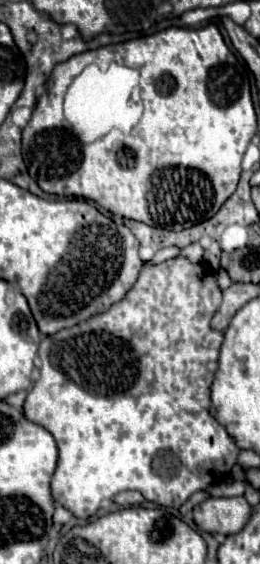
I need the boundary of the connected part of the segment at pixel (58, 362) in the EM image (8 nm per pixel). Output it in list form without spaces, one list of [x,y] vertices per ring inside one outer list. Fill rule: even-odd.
[[[182,255],[168,259],[164,263],[158,263],[158,265],[144,263],[144,267],[138,275],[138,281],[132,285],[132,289],[126,293],[126,297],[122,301],[114,303],[106,313],[96,313],[88,321],[78,323],[70,329],[62,329],[50,337],[46,337],[40,343],[40,361],[42,361],[40,379],[34,383],[32,391],[26,397],[24,417],[28,421],[38,423],[44,429],[48,429],[58,443],[58,451],[60,451],[58,467],[52,477],[52,497],[56,503],[66,507],[68,511],[72,511],[76,517],[88,519],[90,515],[94,515],[98,511],[98,507],[104,499],[112,499],[120,491],[134,489],[134,491],[140,491],[146,501],[152,501],[162,507],[178,507],[180,509],[194,491],[206,489],[206,485],[216,483],[220,477],[224,479],[232,471],[232,467],[236,465],[238,447],[234,445],[234,439],[226,433],[226,429],[210,415],[210,385],[212,385],[216,369],[218,369],[216,361],[218,361],[220,345],[224,339],[224,333],[212,329],[210,321],[212,321],[214,313],[218,311],[220,303],[222,303],[222,291],[216,283],[214,273],[206,265],[204,265],[204,269],[202,269],[202,265],[192,265]],[[158,451],[160,451],[160,475],[158,475],[158,467],[156,467]]]

